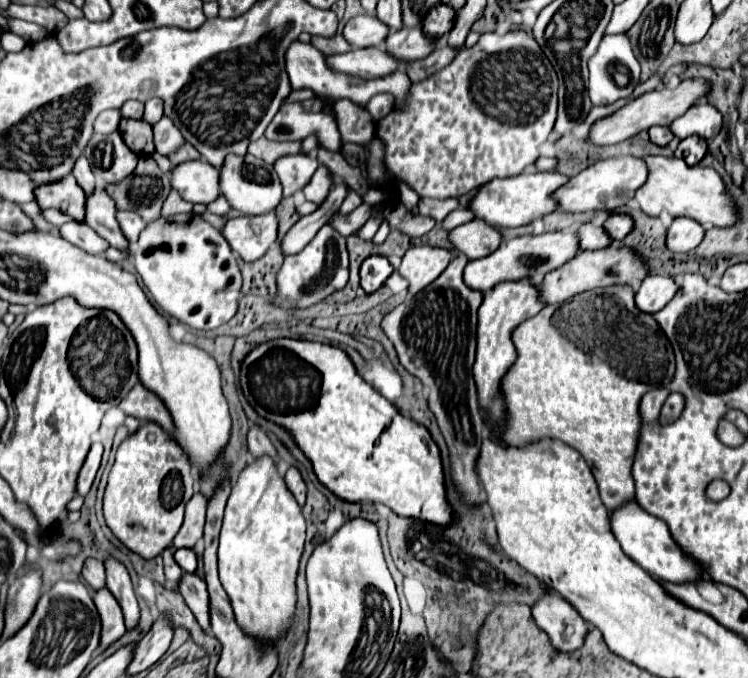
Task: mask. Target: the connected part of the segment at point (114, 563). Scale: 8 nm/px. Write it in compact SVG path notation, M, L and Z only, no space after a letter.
M113 556L105 558L105 572L107 572L107 588L117 598L117 602L125 614L127 628L133 628L139 620L139 606L137 606L137 598L135 598L133 586L131 586L129 572L127 572L125 564Z

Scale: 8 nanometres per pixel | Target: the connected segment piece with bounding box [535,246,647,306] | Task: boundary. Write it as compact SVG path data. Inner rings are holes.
M609 246L603 250L581 250L573 260L569 260L567 264L563 264L561 268L557 268L555 272L549 272L541 282L537 282L537 290L539 290L539 298L549 306L549 304L563 304L567 298L591 290L591 288L601 288L601 286L613 286L613 284L635 284L641 282L645 276L645 266L641 262L641 258L631 252L629 248L617 248L617 246Z

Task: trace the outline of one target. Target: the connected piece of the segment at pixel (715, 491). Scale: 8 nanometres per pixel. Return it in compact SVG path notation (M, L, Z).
M713 480L713 482L705 488L705 494L707 494L709 500L719 502L719 500L723 500L723 498L729 496L729 490L731 490L731 488L729 488L727 482L723 482L723 480Z

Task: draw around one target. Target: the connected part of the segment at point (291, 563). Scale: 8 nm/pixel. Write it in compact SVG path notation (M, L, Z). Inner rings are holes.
M271 456L249 462L225 506L219 540L219 576L231 598L235 618L243 630L265 640L279 638L295 612L295 576L305 544L301 506L279 474Z

